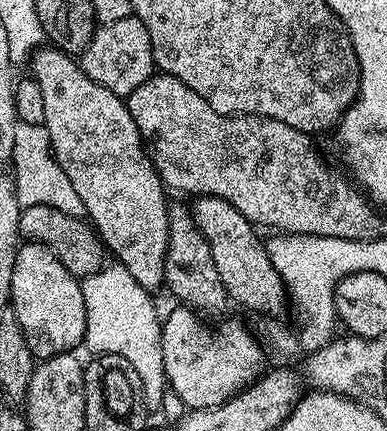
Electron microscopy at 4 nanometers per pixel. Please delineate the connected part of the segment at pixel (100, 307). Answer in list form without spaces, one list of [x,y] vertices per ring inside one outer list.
[[[117,264],[103,265],[92,276],[81,279],[81,284],[86,309],[85,349],[90,349],[89,353],[94,356],[110,354],[125,365],[127,362],[131,367],[126,366],[132,371],[144,396],[147,411],[161,411],[162,392],[167,380],[162,363],[160,314],[158,318],[154,311],[151,291],[136,284],[132,272]]]

